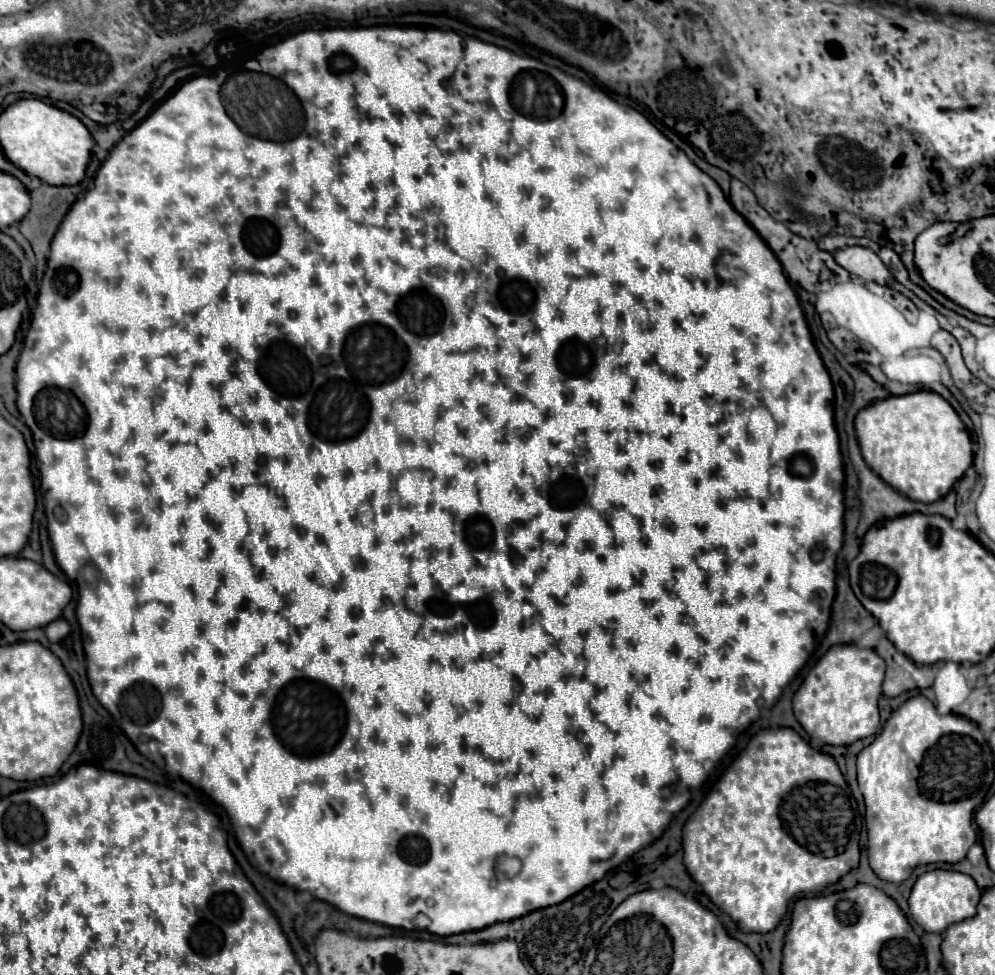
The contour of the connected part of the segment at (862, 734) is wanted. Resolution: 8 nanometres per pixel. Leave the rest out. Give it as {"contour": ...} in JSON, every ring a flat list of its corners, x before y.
{"contour":[[835,644,827,650,823,658,819,658,819,662,805,676,801,688,795,692,793,696,795,718,801,722,801,726,811,738,819,738,825,744,833,744,833,746,845,744,847,746,847,744,853,744,855,740,867,738,875,734,879,726,877,702,881,698,883,676,885,676,885,662,875,650,859,648,855,644]]}

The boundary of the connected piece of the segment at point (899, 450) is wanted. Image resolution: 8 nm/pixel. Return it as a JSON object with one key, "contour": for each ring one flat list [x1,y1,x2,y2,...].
{"contour":[[911,392,869,404,855,416,855,432,867,466,911,500,931,504,943,498,973,462,965,424,937,392]]}

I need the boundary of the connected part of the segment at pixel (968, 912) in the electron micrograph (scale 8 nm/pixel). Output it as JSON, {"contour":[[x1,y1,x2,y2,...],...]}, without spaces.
{"contour":[[929,870,917,878,909,896,909,912,925,932,943,932,949,924,975,916,979,904,979,888,975,880,957,870]]}

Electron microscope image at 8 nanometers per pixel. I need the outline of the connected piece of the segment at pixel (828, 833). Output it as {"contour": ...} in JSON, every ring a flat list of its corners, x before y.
{"contour":[[793,728,757,732,683,828,683,862,703,892,745,932,769,932,797,894,821,892,859,864,853,794,833,756,811,748]]}

